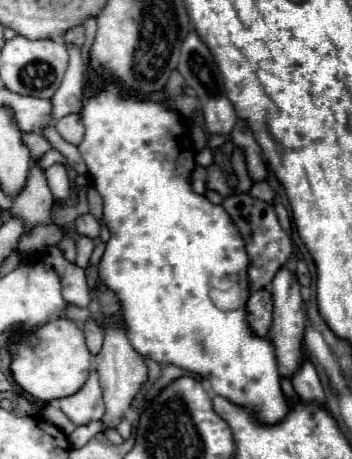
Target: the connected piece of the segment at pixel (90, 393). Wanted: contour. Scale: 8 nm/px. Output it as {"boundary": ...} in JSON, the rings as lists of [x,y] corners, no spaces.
{"boundary":[[[91,371],[87,383],[71,397],[59,399],[59,409],[75,423],[75,425],[87,425],[91,421],[97,421],[105,415],[105,403],[101,395],[101,385],[97,379],[97,373]]]}

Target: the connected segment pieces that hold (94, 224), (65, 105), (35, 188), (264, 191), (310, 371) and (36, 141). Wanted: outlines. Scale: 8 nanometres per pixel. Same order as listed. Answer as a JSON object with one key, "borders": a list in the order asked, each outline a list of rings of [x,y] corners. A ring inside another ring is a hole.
{"borders":[[[[85,213],[85,215],[79,215],[75,219],[75,231],[77,235],[83,235],[83,237],[89,237],[89,239],[97,239],[99,237],[99,229],[101,229],[101,223],[91,215],[91,213]]],[[[67,43],[67,51],[69,51],[69,67],[65,71],[61,87],[51,97],[51,115],[55,121],[69,113],[79,113],[81,109],[81,97],[83,97],[81,47]]],[[[33,161],[27,183],[13,201],[13,217],[25,221],[25,231],[33,229],[35,225],[47,225],[51,223],[53,201],[55,199],[47,185],[45,171],[39,167],[39,161]]],[[[255,181],[255,183],[251,185],[251,189],[249,189],[249,195],[251,195],[251,197],[257,197],[257,199],[263,199],[263,201],[267,201],[267,203],[271,203],[275,193],[273,193],[273,189],[269,187],[267,181]]],[[[309,357],[303,359],[301,367],[297,369],[297,373],[293,375],[291,379],[297,395],[303,399],[303,401],[309,401],[309,403],[325,403],[325,393],[323,393],[323,387],[319,383],[319,375],[315,371],[315,365],[309,361]]],[[[25,133],[23,139],[25,139],[25,143],[27,143],[27,147],[29,147],[31,155],[33,155],[33,159],[43,157],[43,155],[51,149],[49,141],[47,141],[43,135],[31,135],[31,133]]]]}

